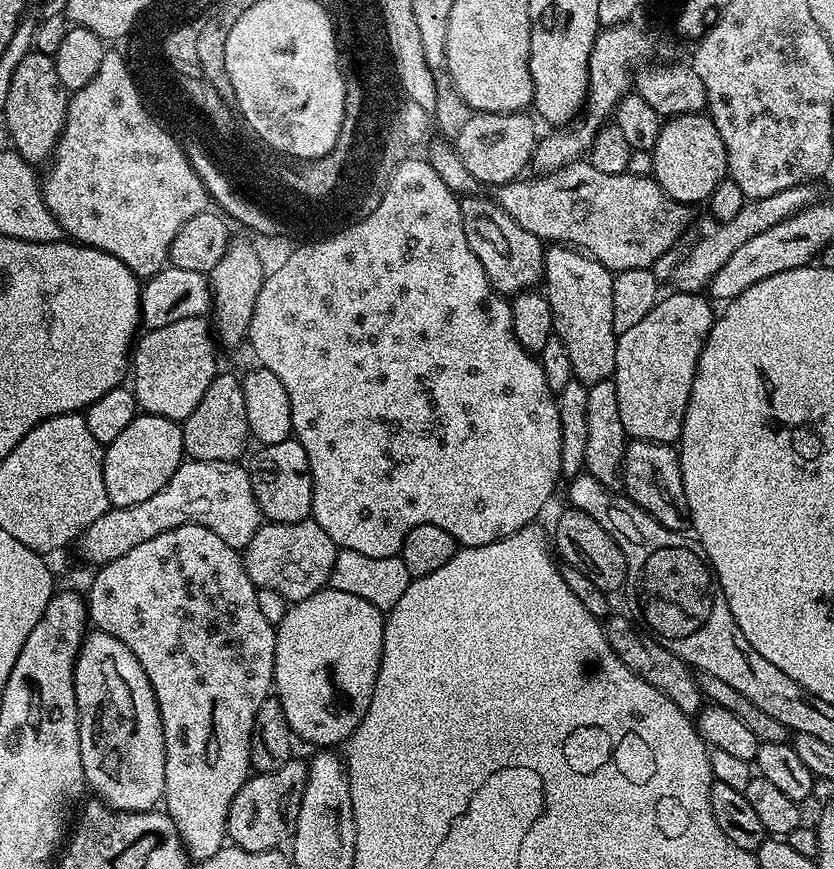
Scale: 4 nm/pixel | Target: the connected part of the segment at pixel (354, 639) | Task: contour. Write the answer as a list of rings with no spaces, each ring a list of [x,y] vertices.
[[[331,586],[323,588],[320,592],[310,594],[310,598],[295,601],[289,607],[286,618],[282,618],[282,622],[275,625],[276,629],[276,653],[274,654],[274,695],[276,699],[282,702],[282,710],[286,714],[286,722],[292,728],[293,737],[309,740],[312,744],[320,744],[316,746],[336,746],[332,744],[343,745],[351,736],[352,731],[362,722],[362,718],[366,714],[366,710],[370,706],[370,698],[374,694],[374,686],[378,678],[378,670],[380,669],[380,659],[382,658],[382,646],[384,645],[384,621],[385,613],[375,608],[366,598],[360,598],[355,594],[344,593],[342,589],[334,589]]]

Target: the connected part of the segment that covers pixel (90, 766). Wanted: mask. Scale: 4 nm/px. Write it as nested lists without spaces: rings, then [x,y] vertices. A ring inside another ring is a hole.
[[[89,631],[74,666],[74,694],[87,787],[119,812],[153,811],[164,794],[166,750],[158,702],[142,662],[118,638]]]

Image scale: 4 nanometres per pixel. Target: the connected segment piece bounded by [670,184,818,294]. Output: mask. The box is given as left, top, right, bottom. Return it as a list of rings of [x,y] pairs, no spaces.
[[[799,184],[790,186],[790,190],[778,190],[778,194],[770,194],[770,198],[758,198],[745,202],[742,210],[734,214],[734,218],[717,223],[716,229],[706,233],[693,246],[692,253],[685,260],[683,258],[677,263],[670,277],[671,283],[676,283],[675,291],[703,293],[711,285],[714,274],[722,270],[723,264],[729,260],[730,254],[734,254],[734,250],[738,250],[738,246],[743,246],[745,242],[750,242],[750,238],[770,230],[770,226],[778,226],[778,222],[786,222],[786,218],[798,214],[808,205],[817,203],[818,195],[816,196],[814,189],[812,184]]]

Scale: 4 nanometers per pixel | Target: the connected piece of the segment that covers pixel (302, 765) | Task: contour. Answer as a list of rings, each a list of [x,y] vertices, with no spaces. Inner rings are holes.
[[[300,758],[278,766],[273,772],[256,772],[234,794],[228,807],[228,840],[247,852],[265,852],[287,845],[296,829],[302,794],[306,790],[308,765]]]

